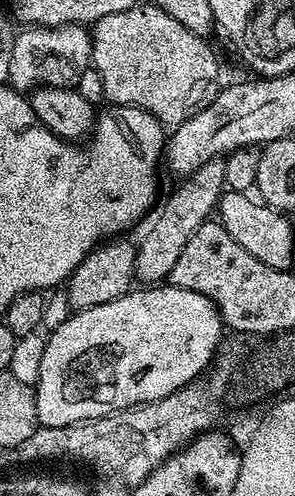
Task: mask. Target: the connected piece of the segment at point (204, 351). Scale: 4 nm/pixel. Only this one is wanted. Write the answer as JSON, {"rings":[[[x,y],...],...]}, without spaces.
{"rings":[[[147,285],[139,290],[143,291],[132,289],[108,304],[75,311],[65,325],[46,336],[40,377],[34,385],[37,417],[42,426],[83,423],[126,407],[169,397],[177,389],[200,378],[212,366],[225,332],[225,324],[213,301],[193,289],[170,285]]]}

